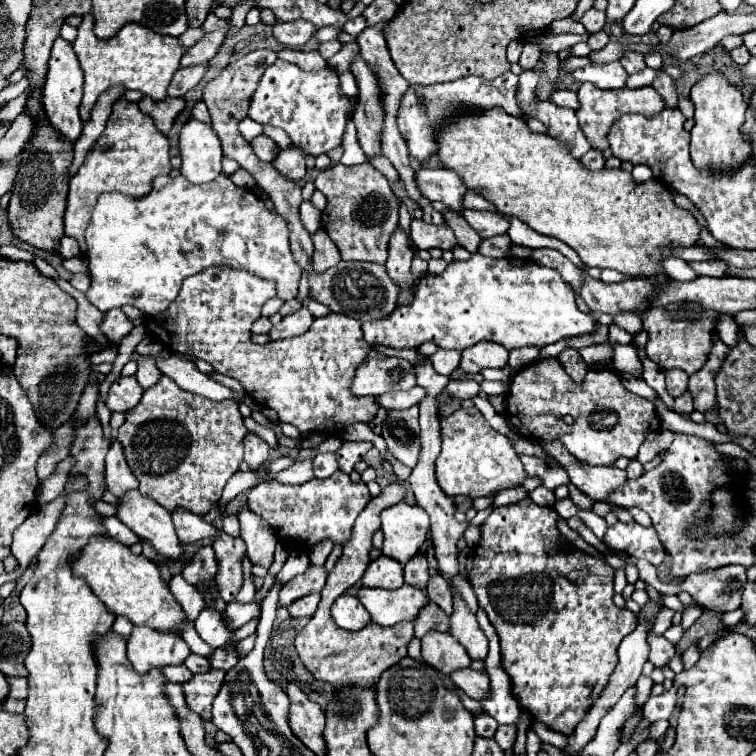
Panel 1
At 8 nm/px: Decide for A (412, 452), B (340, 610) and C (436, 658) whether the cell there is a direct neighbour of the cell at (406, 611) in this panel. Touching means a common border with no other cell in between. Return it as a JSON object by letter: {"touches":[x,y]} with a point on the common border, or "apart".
{"A":"apart","B":{"touches":[364,607]},"C":"apart"}

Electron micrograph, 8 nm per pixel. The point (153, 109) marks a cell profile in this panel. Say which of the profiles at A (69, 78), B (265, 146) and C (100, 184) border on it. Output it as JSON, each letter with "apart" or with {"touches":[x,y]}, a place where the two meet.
{"A":"apart","B":"apart","C":{"touches":[151,120]}}

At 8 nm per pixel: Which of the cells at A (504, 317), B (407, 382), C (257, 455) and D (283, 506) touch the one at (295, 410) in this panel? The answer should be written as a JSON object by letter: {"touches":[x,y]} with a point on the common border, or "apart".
{"A":{"touches":[363,335]},"B":{"touches":[355,375]},"C":"apart","D":"apart"}

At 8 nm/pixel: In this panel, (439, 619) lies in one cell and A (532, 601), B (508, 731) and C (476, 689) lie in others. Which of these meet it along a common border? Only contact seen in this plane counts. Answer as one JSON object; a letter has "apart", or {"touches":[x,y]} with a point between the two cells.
{"A":"apart","B":"apart","C":"apart"}

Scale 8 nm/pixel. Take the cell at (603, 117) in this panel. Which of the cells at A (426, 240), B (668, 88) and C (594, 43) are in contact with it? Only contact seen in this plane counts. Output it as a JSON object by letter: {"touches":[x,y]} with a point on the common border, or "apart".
{"A":"apart","B":{"touches":[659,95]},"C":"apart"}

